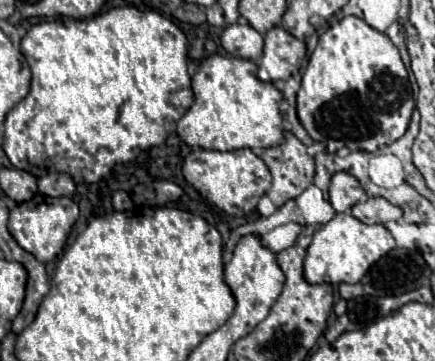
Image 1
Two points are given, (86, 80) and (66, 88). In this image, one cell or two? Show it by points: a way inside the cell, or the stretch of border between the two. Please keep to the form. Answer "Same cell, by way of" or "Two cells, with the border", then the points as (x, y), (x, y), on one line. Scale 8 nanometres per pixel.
Same cell, by way of (82, 89)

